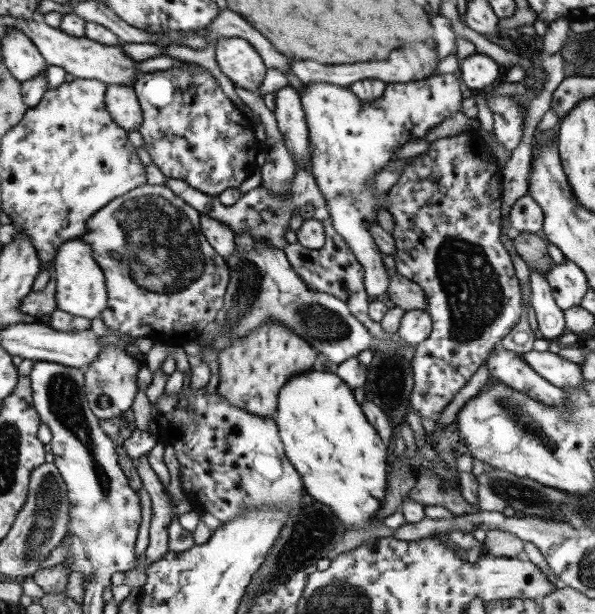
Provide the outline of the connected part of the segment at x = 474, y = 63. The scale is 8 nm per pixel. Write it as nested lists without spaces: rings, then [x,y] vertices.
[[[483,53],[466,56],[459,64],[459,74],[464,86],[473,92],[484,92],[499,82],[501,66]]]

